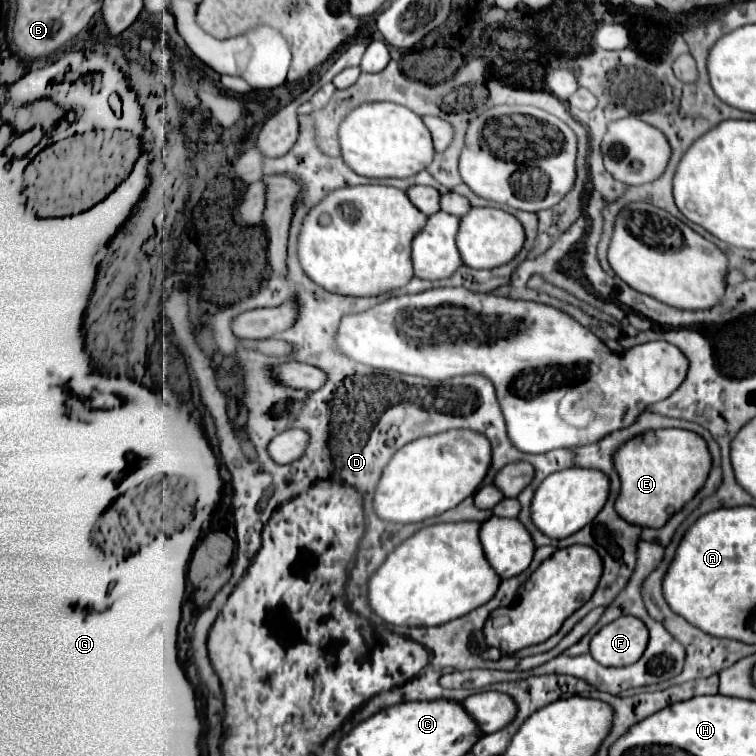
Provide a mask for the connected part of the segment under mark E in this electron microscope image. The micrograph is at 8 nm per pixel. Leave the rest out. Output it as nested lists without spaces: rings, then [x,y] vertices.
[[[656,429],[634,435],[616,449],[612,461],[620,477],[620,493],[614,501],[616,513],[632,525],[656,529],[696,495],[712,465],[706,441],[686,429]]]

